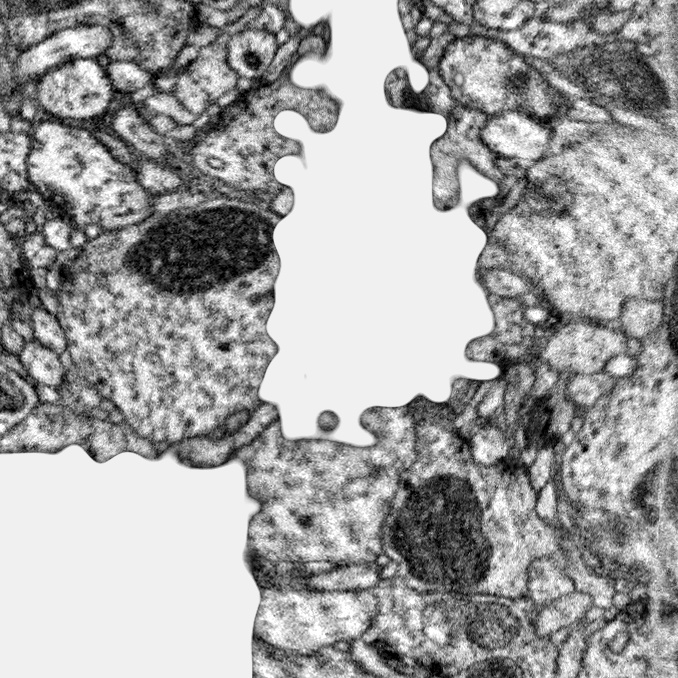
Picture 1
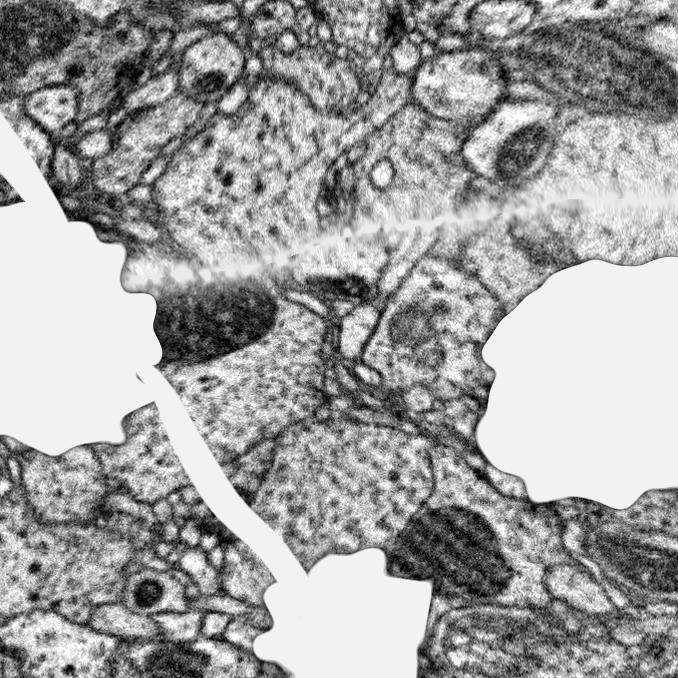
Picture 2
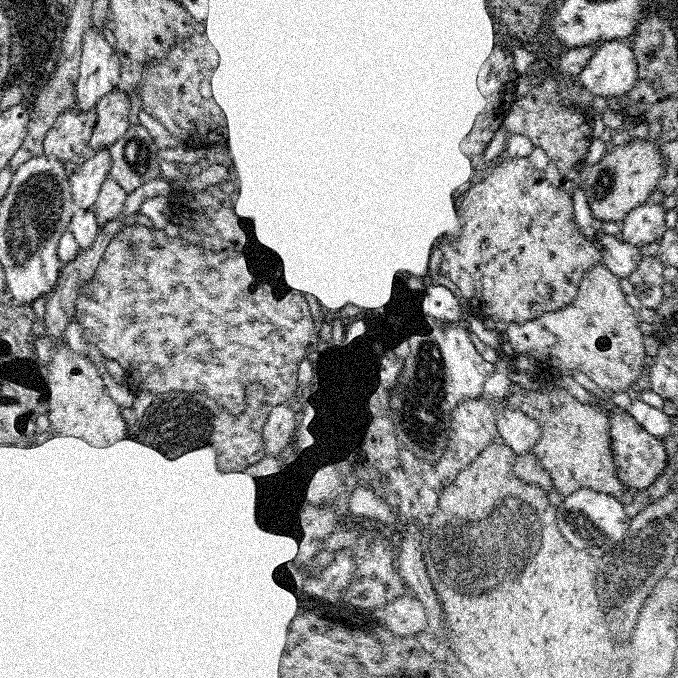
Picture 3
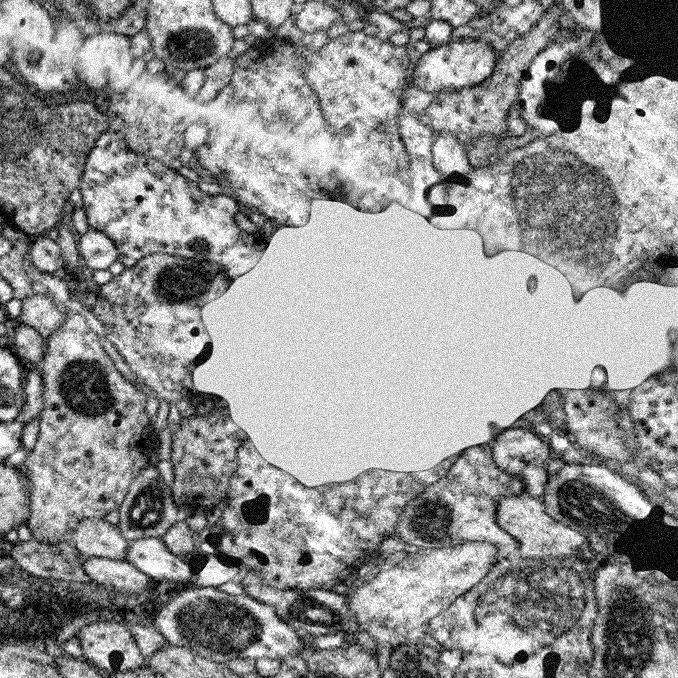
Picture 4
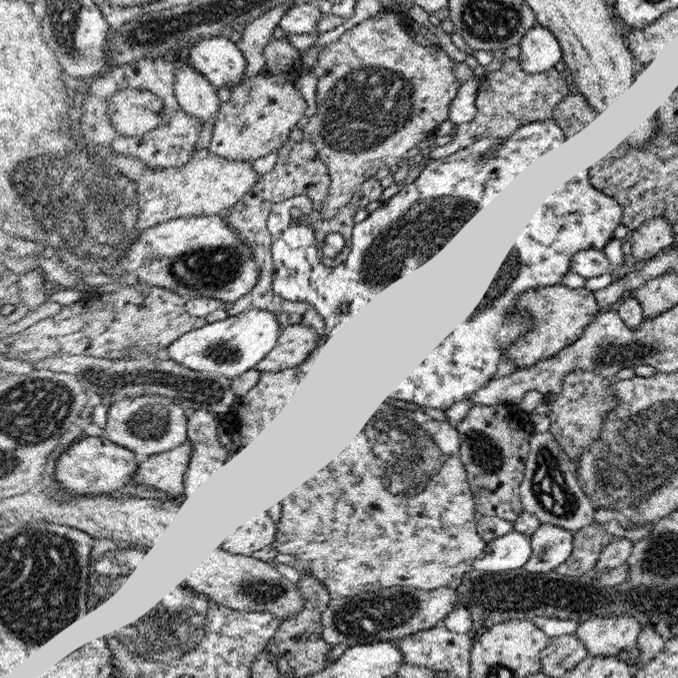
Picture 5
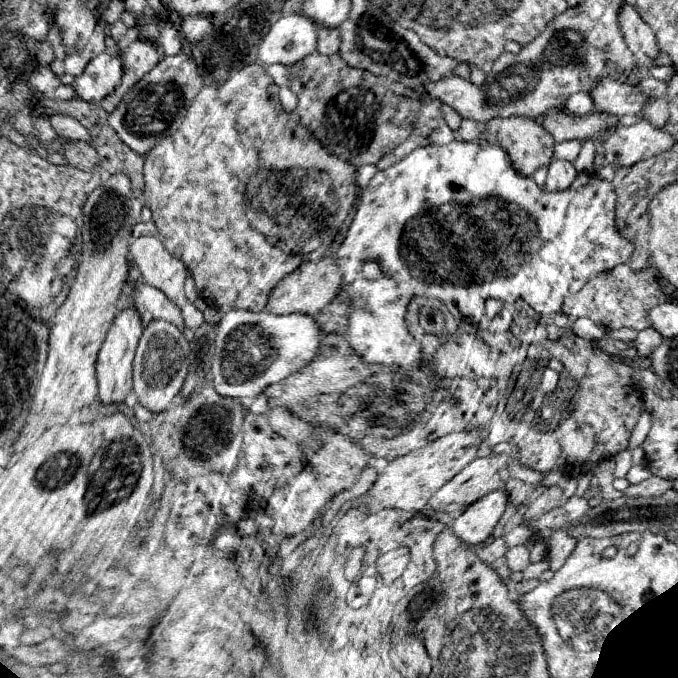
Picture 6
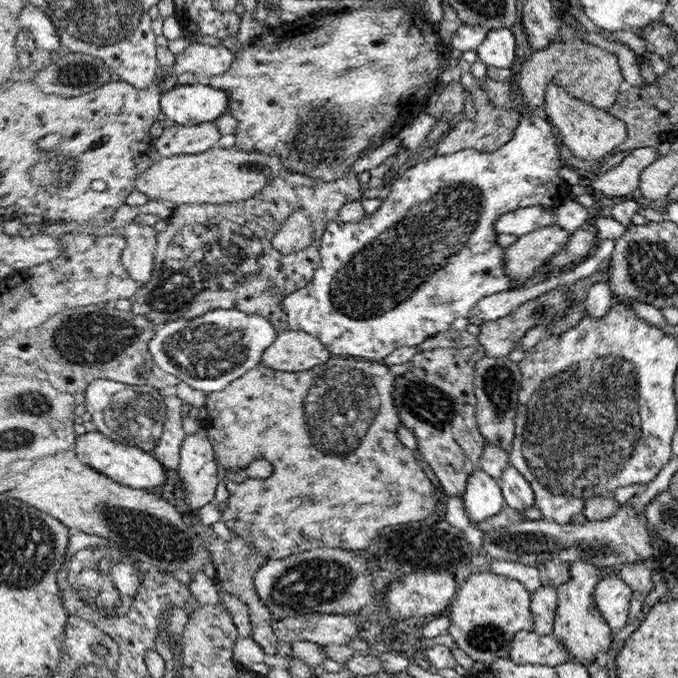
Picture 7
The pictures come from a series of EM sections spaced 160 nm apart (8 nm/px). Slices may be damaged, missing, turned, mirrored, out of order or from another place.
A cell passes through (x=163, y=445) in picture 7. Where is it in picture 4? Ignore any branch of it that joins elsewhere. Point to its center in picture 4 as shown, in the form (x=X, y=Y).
(x=538, y=536)

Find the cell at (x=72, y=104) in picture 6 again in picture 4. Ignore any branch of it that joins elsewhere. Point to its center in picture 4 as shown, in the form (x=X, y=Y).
(x=416, y=674)

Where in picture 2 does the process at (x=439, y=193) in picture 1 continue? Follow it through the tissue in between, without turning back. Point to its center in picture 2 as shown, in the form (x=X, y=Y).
(x=426, y=173)

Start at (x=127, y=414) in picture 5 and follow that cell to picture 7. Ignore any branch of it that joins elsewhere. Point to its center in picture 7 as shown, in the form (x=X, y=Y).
(x=135, y=416)

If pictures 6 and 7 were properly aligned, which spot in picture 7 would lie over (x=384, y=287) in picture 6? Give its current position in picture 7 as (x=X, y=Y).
(x=313, y=304)

